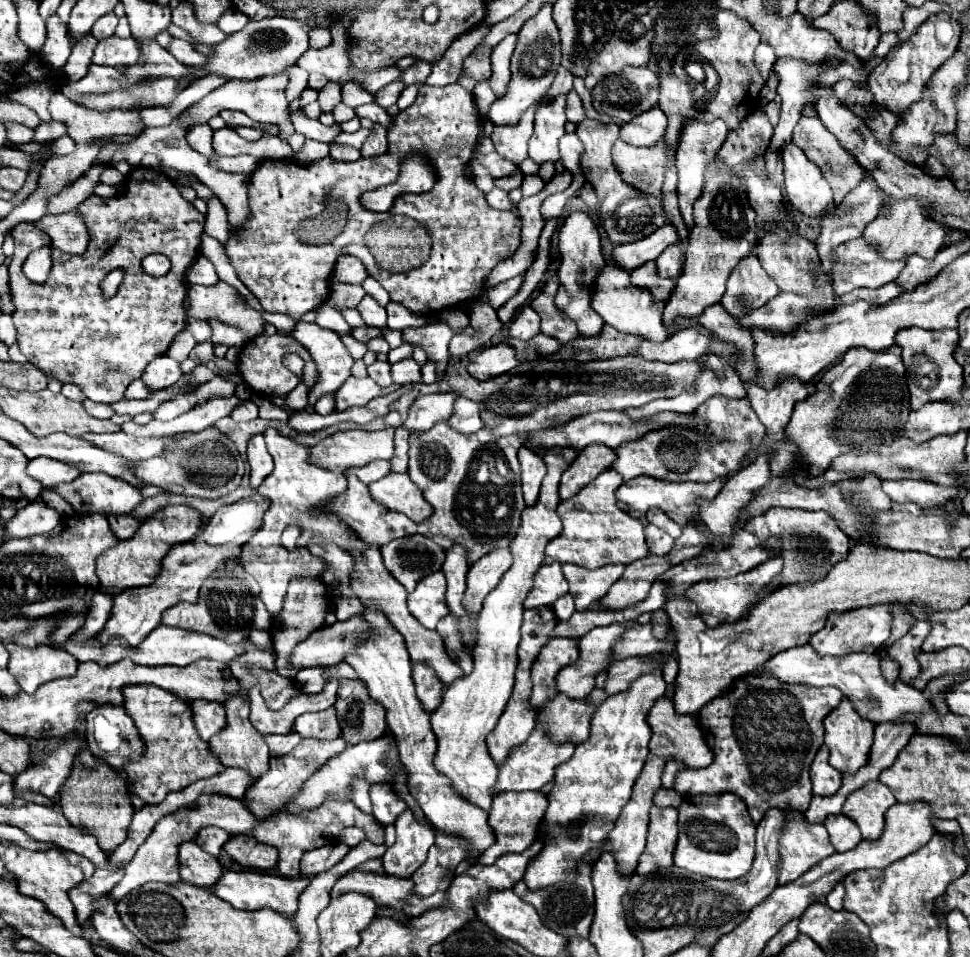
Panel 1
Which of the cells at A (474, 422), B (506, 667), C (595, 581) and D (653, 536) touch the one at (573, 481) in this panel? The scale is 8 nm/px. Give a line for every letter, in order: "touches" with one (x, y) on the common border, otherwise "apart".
A: apart
B: touches (562, 475)
C: apart
D: apart

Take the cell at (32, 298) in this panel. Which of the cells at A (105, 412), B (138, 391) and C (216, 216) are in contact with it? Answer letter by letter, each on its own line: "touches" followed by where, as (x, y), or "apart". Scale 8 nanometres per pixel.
A: touches (98, 402)
B: touches (128, 385)
C: touches (204, 223)

